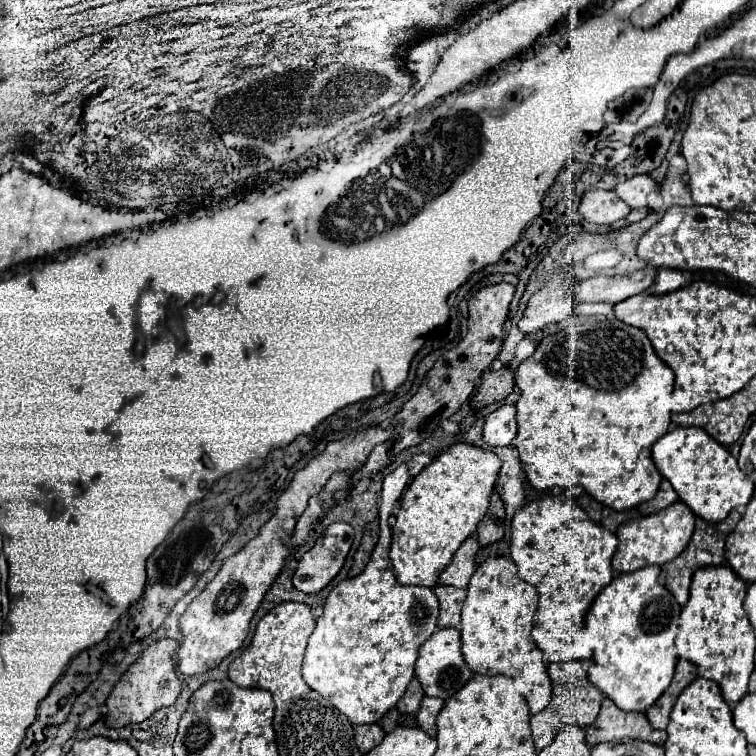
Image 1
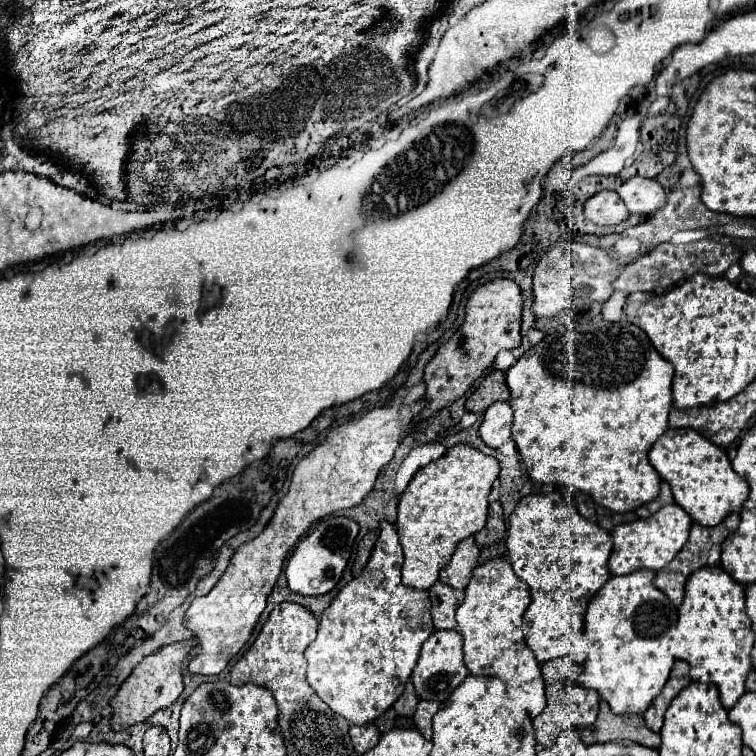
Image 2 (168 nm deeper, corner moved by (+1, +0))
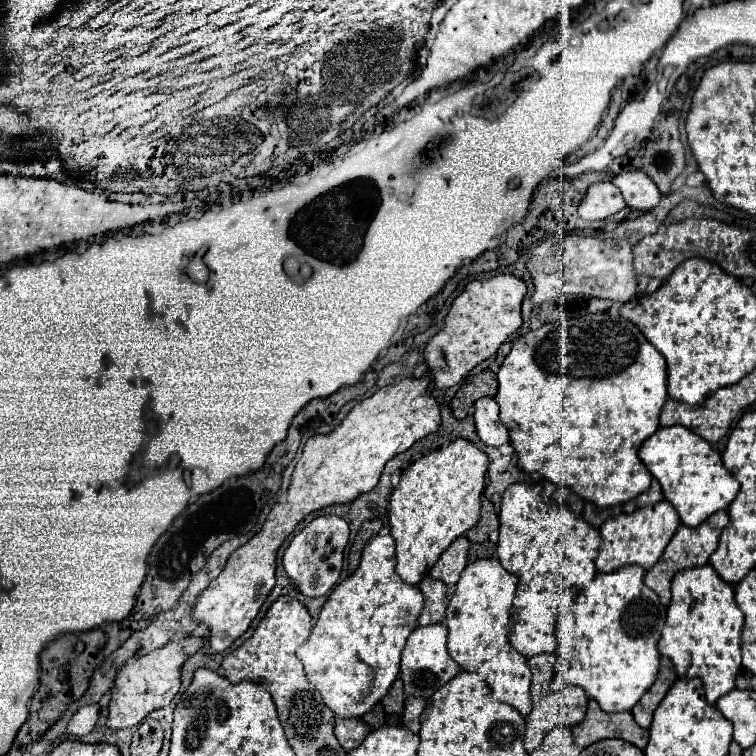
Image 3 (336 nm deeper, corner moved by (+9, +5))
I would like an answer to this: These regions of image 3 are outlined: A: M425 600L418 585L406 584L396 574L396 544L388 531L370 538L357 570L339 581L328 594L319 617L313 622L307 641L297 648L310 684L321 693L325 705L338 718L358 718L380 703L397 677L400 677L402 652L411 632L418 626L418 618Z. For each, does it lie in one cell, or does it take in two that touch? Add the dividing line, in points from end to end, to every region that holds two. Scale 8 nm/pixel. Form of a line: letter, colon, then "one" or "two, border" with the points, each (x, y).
A: one

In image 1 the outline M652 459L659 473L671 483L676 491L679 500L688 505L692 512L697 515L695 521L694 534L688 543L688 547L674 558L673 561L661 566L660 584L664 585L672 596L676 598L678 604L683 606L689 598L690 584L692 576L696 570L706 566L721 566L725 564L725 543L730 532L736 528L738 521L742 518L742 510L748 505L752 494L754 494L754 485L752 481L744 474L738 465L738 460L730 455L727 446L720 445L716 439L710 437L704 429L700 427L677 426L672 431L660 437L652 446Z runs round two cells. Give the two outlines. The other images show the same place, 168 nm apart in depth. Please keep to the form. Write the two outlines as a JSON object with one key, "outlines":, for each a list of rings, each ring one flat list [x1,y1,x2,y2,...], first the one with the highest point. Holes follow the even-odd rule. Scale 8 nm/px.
{"outlines":[[[677,426,667,431,654,443,651,452,659,473,671,483,679,500,688,505,697,518,719,523,732,510,743,510,754,494,754,485,740,470,736,457,700,427]],[[734,509,723,521,711,523,705,519,697,518,695,521,694,534,688,543,688,547,674,558,673,561,661,566,660,584,664,585,672,596,676,598,678,604,683,606,689,598,690,584,692,576,696,570,706,566,721,566,725,564,725,543,730,532,736,528,738,521,742,518,742,509]]]}

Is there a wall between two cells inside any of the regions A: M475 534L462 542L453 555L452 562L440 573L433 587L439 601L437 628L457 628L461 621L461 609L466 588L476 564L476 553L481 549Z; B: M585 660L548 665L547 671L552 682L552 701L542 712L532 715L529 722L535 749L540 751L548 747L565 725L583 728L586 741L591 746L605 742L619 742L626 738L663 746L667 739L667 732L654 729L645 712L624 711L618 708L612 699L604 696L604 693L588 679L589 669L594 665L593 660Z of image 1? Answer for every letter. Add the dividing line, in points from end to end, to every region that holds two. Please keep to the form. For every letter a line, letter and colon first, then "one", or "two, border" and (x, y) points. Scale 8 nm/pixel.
A: two, border (437, 584), (452, 585), (465, 589)
B: two, border (605, 696), (601, 700), (597, 716), (583, 728)

